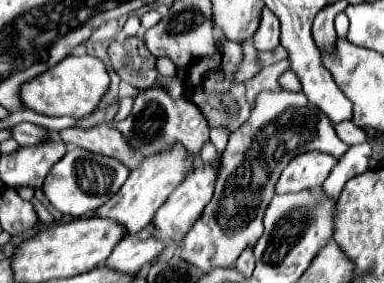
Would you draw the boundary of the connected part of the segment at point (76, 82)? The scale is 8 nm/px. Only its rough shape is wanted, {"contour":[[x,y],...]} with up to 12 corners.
{"contour":[[67,56],[19,90],[37,114],[83,118],[109,74],[99,58]]}

